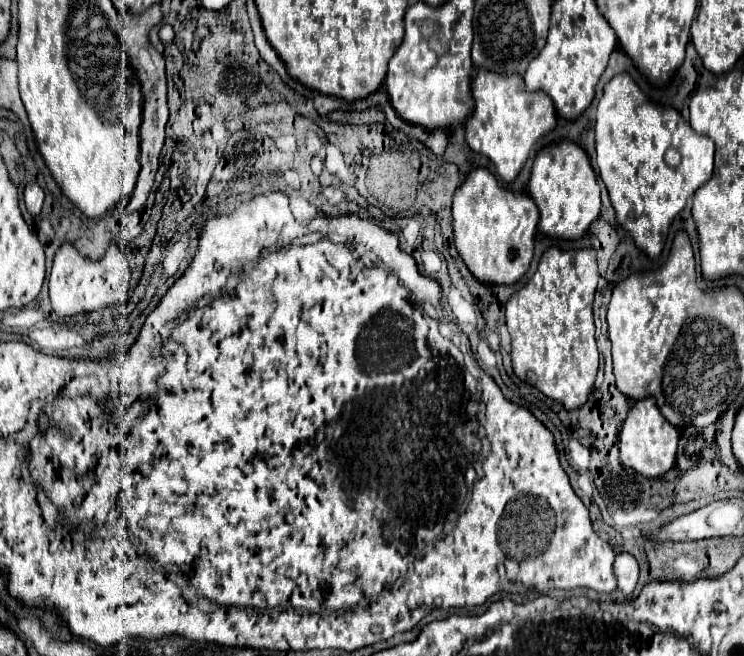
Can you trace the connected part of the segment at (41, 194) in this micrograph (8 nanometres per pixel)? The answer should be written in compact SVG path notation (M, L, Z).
M37 183L25 187L25 205L27 205L27 211L29 211L31 215L37 217L37 215L41 213L43 201L45 201L45 191L43 191Z

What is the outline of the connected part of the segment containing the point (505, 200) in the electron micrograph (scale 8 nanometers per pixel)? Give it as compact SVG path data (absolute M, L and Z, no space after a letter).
M483 167L473 169L453 195L453 233L455 247L469 271L483 283L509 285L519 281L529 269L533 257L533 239L537 231L537 207L527 193L515 193L499 187L497 179Z

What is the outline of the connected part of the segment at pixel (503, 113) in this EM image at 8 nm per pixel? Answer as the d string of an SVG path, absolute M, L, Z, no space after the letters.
M477 69L471 81L473 111L465 119L465 139L469 147L489 157L503 181L513 181L525 165L533 145L555 127L555 107L545 91L527 91L521 75L495 75Z

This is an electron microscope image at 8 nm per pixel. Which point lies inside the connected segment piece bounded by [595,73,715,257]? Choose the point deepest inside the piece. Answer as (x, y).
(632, 134)

